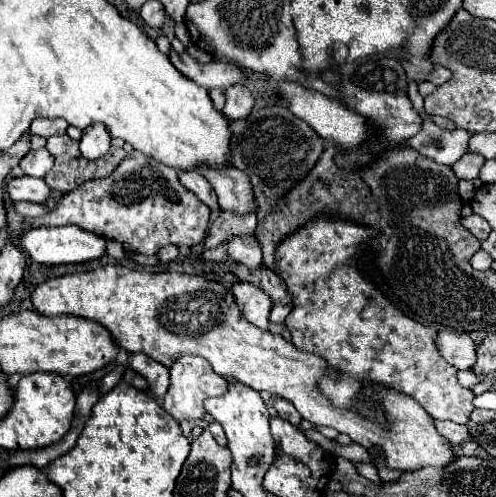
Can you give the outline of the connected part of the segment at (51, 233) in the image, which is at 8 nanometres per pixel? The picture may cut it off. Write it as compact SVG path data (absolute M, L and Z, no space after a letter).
M76 225L72 227L40 227L30 229L22 235L22 245L32 257L32 261L42 265L70 265L70 263L88 263L102 259L106 255L106 241L102 237L96 237L94 233L88 233Z

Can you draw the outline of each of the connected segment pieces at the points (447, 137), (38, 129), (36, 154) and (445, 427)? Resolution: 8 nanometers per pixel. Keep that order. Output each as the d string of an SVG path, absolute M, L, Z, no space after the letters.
M424 119L422 129L408 141L408 145L440 165L452 165L464 155L464 131L446 131L430 119Z
M36 119L30 125L30 133L32 135L40 135L40 137L52 137L52 135L64 135L66 133L68 123L62 119Z
M46 149L30 151L20 161L20 169L32 177L44 177L52 167L54 167L54 157Z
M434 421L434 425L436 425L438 433L454 445L458 445L458 443L462 443L470 437L466 425L458 425L458 423L452 423L452 421Z

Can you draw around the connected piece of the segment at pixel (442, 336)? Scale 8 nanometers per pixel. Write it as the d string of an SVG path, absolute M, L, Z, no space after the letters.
M438 331L436 347L440 355L456 369L470 369L476 363L476 345L468 335Z

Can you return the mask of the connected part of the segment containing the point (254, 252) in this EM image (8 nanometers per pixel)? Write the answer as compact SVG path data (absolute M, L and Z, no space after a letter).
M232 237L228 243L228 257L248 269L258 269L262 263L262 251L256 237Z

